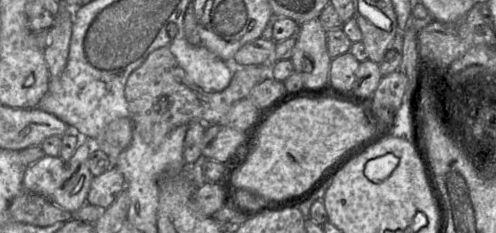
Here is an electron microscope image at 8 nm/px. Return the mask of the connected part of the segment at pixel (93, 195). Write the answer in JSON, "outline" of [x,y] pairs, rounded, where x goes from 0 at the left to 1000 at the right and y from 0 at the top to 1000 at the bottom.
{"outline":[[[226,712],[185,768],[173,871],[200,893],[218,893],[252,811],[254,777],[244,734]]]}

